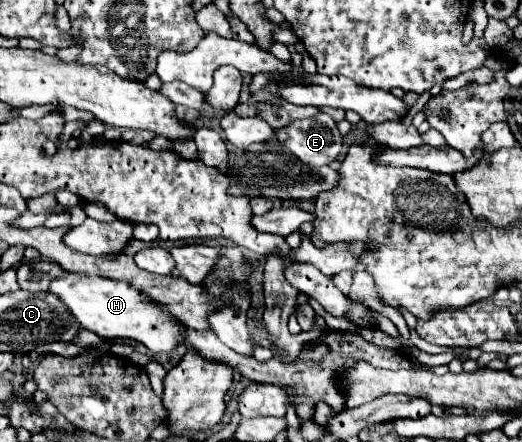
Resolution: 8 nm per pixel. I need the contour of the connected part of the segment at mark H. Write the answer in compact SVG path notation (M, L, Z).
M64 273L60 279L54 279L50 283L48 293L56 295L84 329L100 335L106 341L134 339L146 345L152 355L170 353L172 349L184 343L186 327L180 325L172 315L164 313L160 307L152 305L144 295L140 295L126 283L96 275Z

